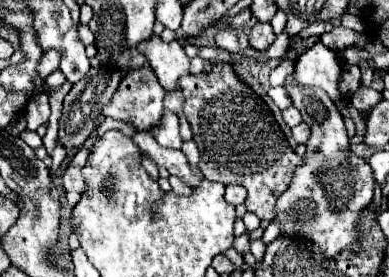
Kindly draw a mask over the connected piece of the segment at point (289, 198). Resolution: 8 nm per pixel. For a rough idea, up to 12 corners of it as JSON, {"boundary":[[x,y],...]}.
{"boundary":[[285,90],[311,126],[277,200],[281,234],[335,258],[357,242],[373,170],[323,90]]}

